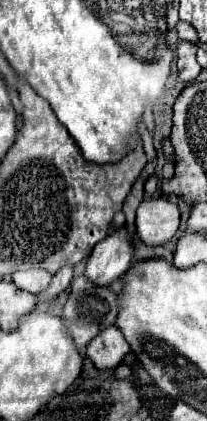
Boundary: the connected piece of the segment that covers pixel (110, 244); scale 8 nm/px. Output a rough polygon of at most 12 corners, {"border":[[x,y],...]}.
{"border":[[117,229],[95,245],[85,277],[109,287],[131,267],[133,239]]}

